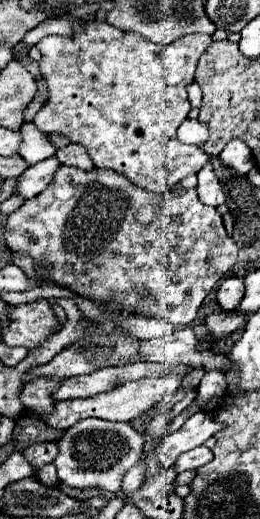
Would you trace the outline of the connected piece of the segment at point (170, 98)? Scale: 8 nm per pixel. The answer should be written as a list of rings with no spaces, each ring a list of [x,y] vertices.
[[[90,22],[74,36],[46,36],[36,44],[42,52],[40,72],[48,82],[48,102],[36,114],[34,124],[46,134],[64,134],[82,144],[96,168],[108,168],[152,194],[168,192],[182,178],[196,174],[210,160],[198,146],[182,144],[176,136],[178,126],[192,110],[188,102],[188,84],[194,82],[194,70],[212,38],[208,34],[188,34],[172,46],[154,44],[132,30],[120,30],[106,22]]]

